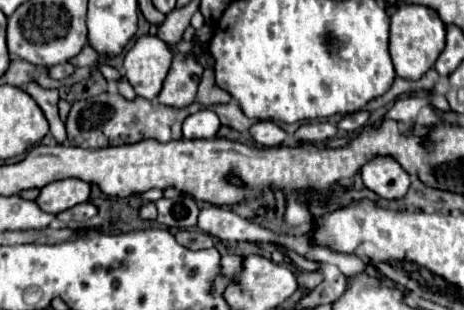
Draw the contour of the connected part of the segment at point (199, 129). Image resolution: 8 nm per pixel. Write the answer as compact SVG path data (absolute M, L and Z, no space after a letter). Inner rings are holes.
M201 109L195 115L189 115L183 123L183 139L211 139L217 135L221 121L215 111Z

